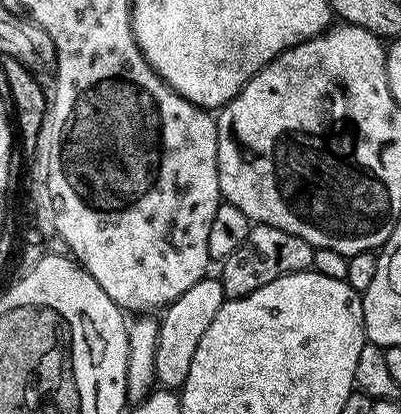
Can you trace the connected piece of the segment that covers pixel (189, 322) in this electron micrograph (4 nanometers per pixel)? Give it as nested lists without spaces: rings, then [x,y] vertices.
[[[206,277],[195,281],[183,297],[164,308],[157,324],[157,344],[155,345],[155,373],[157,383],[162,387],[179,389],[187,381],[187,373],[191,373],[191,360],[195,358],[195,349],[199,349],[199,340],[207,333],[211,321],[215,321],[215,313],[223,309],[225,290],[220,278]]]

